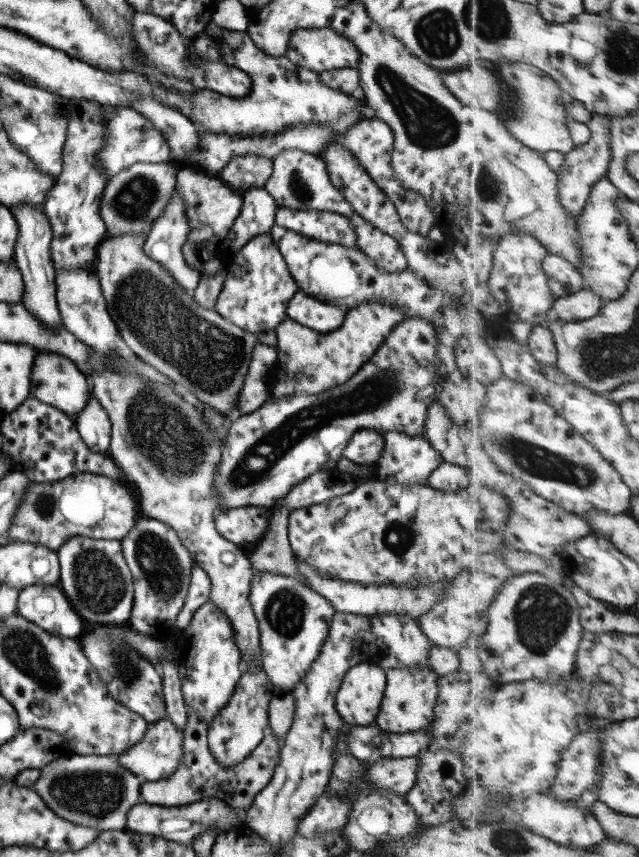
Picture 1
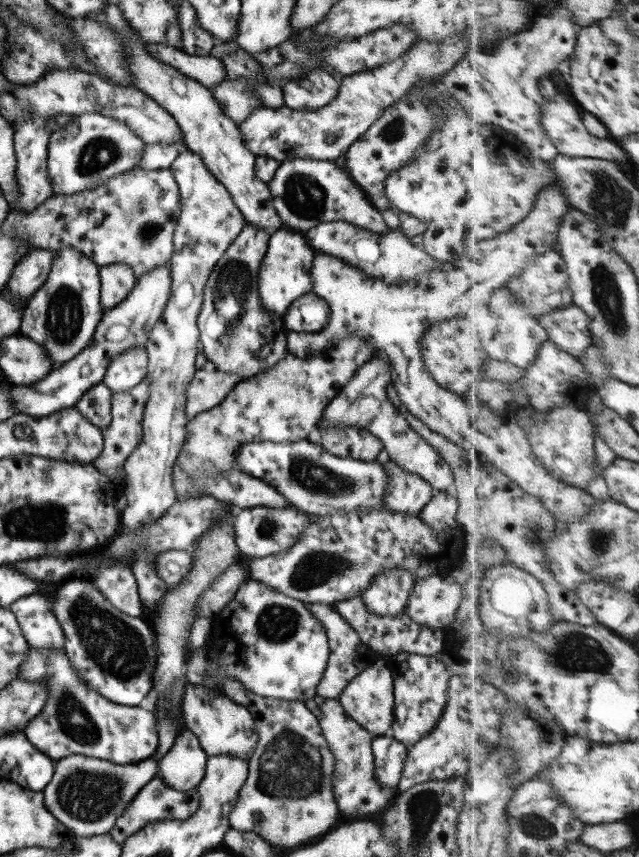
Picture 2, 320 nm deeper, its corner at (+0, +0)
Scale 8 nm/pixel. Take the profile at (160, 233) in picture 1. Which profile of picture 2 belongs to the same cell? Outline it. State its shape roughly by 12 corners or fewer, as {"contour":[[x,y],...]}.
{"contour":[[168,263],[104,309],[79,354],[31,386],[9,386],[16,412],[74,407],[107,364],[144,346],[169,299]]}

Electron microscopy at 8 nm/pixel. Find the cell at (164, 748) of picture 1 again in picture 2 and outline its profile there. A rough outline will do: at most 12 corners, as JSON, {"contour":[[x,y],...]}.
{"contour":[[187,729],[157,761],[171,790],[203,779],[207,756]]}

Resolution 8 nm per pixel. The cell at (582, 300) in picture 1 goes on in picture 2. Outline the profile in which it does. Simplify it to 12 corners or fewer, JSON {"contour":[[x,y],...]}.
{"contour":[[579,306],[539,318],[549,339],[575,357],[592,345]]}

